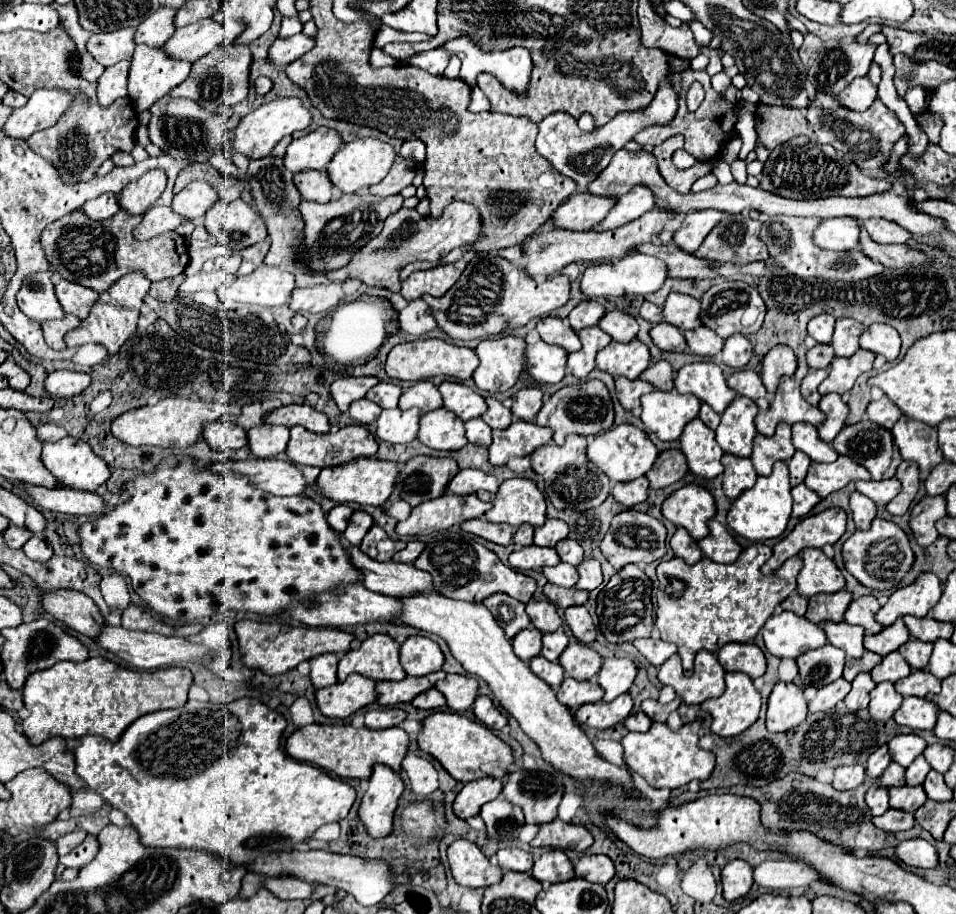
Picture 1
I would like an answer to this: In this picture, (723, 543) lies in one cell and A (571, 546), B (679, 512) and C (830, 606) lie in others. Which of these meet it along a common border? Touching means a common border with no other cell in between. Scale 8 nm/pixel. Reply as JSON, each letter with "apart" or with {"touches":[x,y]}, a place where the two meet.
{"A":"apart","B":{"touches":[708,529]},"C":"apart"}

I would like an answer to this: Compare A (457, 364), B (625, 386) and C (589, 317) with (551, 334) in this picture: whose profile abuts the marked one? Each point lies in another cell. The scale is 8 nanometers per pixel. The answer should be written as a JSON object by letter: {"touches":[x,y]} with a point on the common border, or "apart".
{"A":"apart","B":"apart","C":{"touches":[570,326]}}

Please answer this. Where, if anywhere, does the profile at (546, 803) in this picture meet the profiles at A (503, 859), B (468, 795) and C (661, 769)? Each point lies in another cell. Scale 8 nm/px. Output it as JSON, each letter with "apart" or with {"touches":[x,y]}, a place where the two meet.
{"A":"apart","B":{"touches":[502,787]},"C":"apart"}

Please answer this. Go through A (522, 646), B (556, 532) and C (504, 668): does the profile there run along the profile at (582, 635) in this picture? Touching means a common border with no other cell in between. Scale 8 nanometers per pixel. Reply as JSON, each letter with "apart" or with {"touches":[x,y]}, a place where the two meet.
{"A":"apart","B":"apart","C":"apart"}

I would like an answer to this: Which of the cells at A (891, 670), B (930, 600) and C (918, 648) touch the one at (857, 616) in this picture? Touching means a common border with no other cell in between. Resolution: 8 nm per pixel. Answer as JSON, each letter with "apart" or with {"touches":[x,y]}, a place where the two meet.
{"A":"apart","B":{"touches":[875,619]},"C":"apart"}

